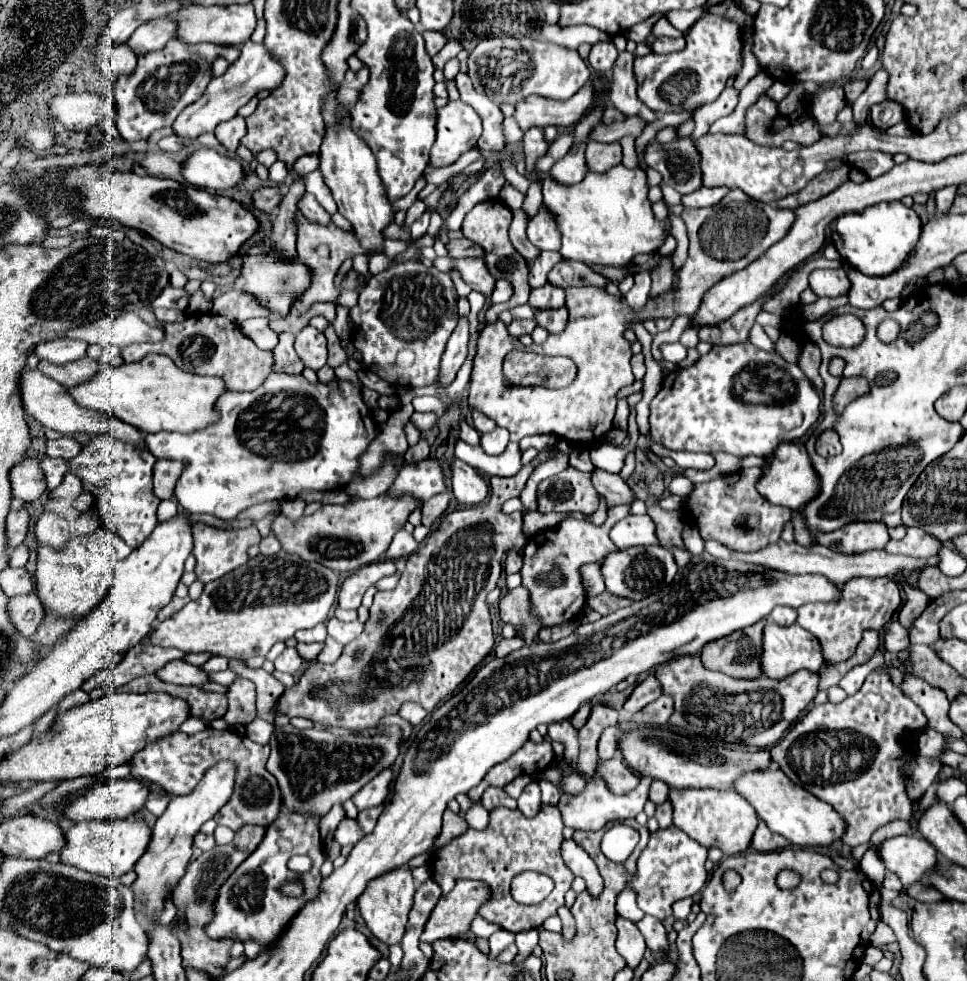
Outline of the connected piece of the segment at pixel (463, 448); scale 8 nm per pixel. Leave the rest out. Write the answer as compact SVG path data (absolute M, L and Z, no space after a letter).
M457 440L455 456L469 462L473 468L489 476L515 476L521 470L521 448L517 442L509 442L503 454L489 456L481 448L475 448L475 446L465 444L463 440Z

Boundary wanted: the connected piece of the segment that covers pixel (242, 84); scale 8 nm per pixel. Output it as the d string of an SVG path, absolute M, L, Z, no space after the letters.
M245 42L241 48L241 58L237 62L233 62L227 72L223 76L211 78L209 86L205 88L205 92L201 94L199 100L195 100L193 104L189 104L175 120L173 124L173 132L175 136L181 140L181 144L191 144L193 140L199 138L199 134L205 132L213 132L215 126L223 120L229 120L237 114L237 110L247 104L259 90L273 90L281 84L285 72L279 66L279 62L275 58L269 56L269 52L265 50L263 44L255 44L255 42Z

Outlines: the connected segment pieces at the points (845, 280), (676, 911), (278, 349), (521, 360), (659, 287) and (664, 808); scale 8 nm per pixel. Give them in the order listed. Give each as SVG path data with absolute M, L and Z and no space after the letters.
M821 268L821 270L813 270L813 274L809 276L809 288L817 294L817 296L827 296L827 298L837 298L849 292L849 276L847 276L847 268Z
M691 897L675 902L672 906L674 918L687 919L688 915L691 913L693 903L694 901Z
M281 332L279 334L279 344L275 346L273 354L275 354L275 366L273 370L281 370L287 374L301 374L303 372L303 362L299 360L295 348L293 348L293 334L291 332Z
M511 350L503 360L503 374L508 386L547 386L565 388L577 376L571 358L539 356L535 352Z
M663 258L659 268L655 268L651 272L651 278L653 278L653 286L651 286L651 298L657 298L661 294L667 294L669 288L671 288L671 282L673 282L673 266L671 266L671 258Z
M665 800L663 804L657 806L655 818L657 818L657 822L659 822L661 828L667 828L671 824L671 812L673 812L673 808L671 808L671 802L669 800Z

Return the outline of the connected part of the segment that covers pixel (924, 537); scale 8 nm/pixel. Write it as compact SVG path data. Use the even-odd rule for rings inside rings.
M907 528L907 534L903 540L891 540L885 546L885 552L889 554L903 554L913 558L927 558L937 554L941 542L933 536L925 534L921 528Z

